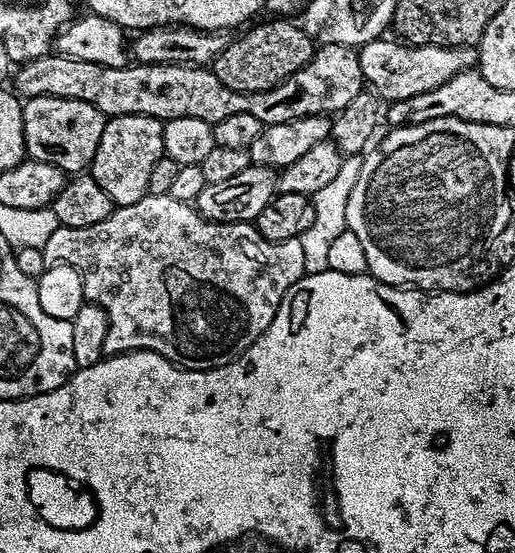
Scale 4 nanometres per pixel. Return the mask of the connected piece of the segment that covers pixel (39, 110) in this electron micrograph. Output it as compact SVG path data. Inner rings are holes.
M35 96L24 99L23 136L28 157L55 164L66 176L76 176L93 165L95 148L103 136L106 115L83 100L67 100L63 96Z

